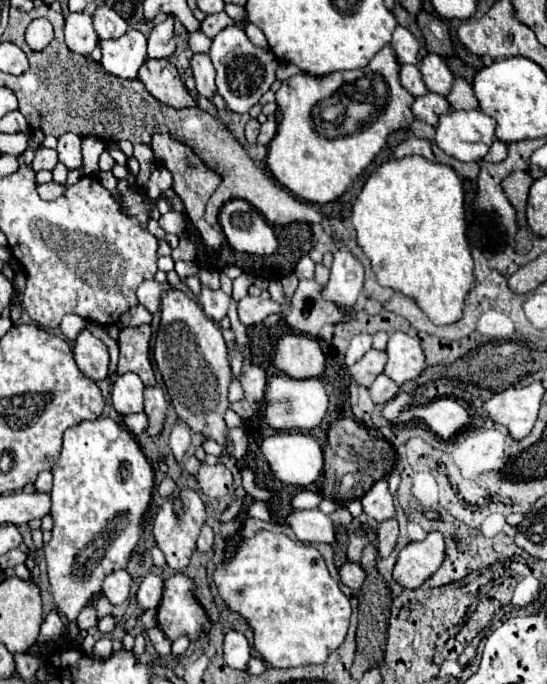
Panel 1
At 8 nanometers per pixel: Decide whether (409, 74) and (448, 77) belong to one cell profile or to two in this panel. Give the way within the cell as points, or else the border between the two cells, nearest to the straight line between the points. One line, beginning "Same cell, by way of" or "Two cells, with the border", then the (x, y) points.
Two cells, with the border (419, 65), (420, 72), (422, 73), (422, 78), (424, 79), (424, 82), (426, 83), (426, 88), (428, 88), (429, 91)

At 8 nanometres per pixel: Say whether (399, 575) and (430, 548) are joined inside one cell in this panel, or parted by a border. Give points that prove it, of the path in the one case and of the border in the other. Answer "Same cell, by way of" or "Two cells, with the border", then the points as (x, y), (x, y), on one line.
Same cell, by way of (409, 557)

